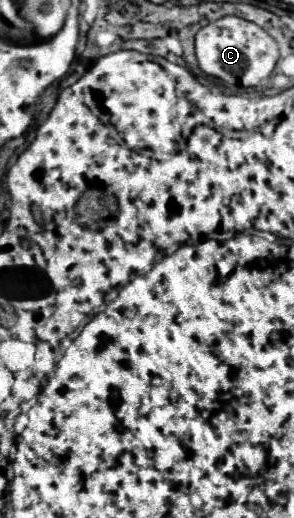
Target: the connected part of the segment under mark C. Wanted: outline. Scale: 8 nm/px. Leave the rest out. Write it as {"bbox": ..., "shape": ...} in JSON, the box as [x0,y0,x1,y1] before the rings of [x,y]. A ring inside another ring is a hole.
{"bbox":[196,16,278,88],"shape":[[[224,16],[198,30],[196,58],[198,58],[202,72],[216,76],[230,86],[254,88],[272,74],[278,62],[278,44],[258,24],[238,18],[238,16]]]}

